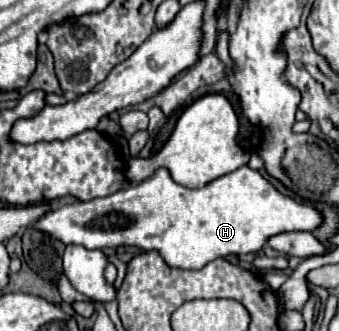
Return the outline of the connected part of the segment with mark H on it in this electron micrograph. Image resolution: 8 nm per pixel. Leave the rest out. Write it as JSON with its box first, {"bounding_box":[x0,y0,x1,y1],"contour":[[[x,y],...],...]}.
{"bounding_box":[34,166,322,270],"contour":[[[242,166],[236,172],[224,174],[202,188],[186,188],[172,180],[166,168],[158,168],[150,178],[128,186],[126,190],[118,190],[104,198],[94,198],[88,202],[74,202],[68,206],[58,206],[48,212],[42,220],[34,224],[34,228],[44,228],[50,236],[56,236],[64,244],[80,244],[88,250],[96,248],[118,248],[118,246],[136,246],[140,250],[156,250],[168,266],[198,270],[206,266],[210,260],[228,256],[228,254],[260,254],[266,246],[268,238],[294,232],[308,230],[314,232],[322,224],[322,212],[310,204],[300,202],[298,198],[284,196],[278,192],[274,184],[270,184],[260,172]]]}

